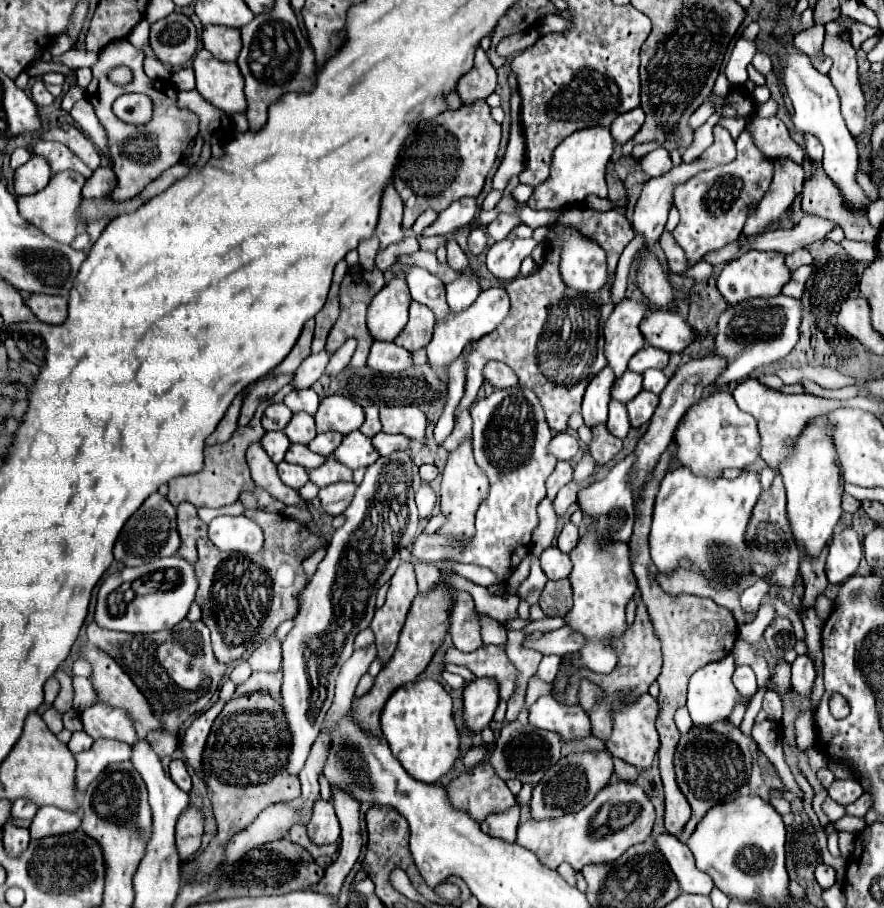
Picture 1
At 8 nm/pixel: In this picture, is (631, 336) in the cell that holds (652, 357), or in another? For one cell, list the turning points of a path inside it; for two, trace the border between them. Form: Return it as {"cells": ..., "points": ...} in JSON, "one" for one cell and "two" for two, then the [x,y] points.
{"cells":"two","points":[[628,368],[628,364],[631,360],[631,357],[633,357],[633,355],[635,355],[637,351],[643,349],[643,347],[647,343]]}

